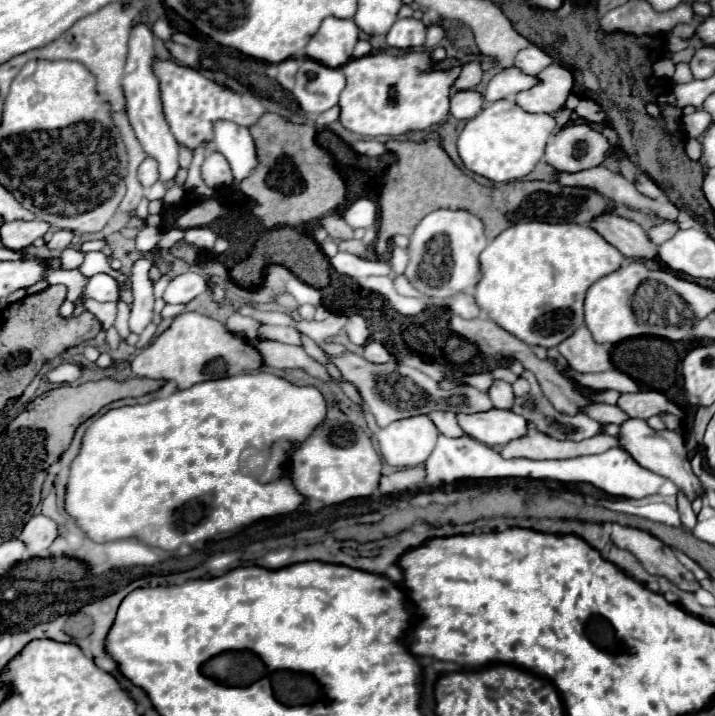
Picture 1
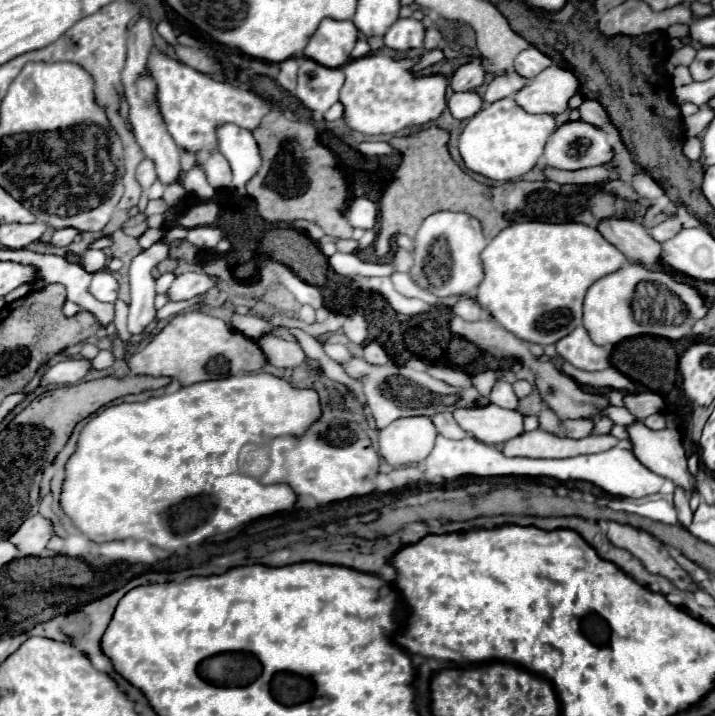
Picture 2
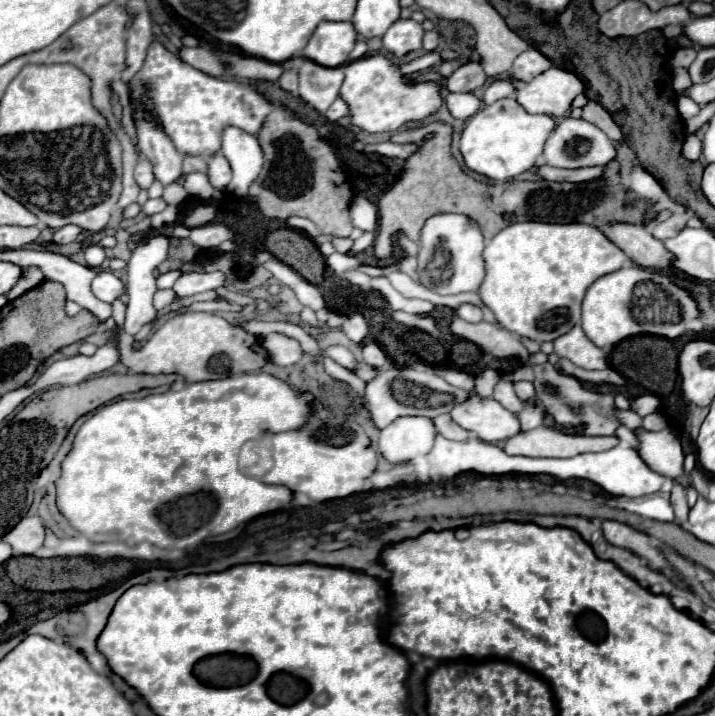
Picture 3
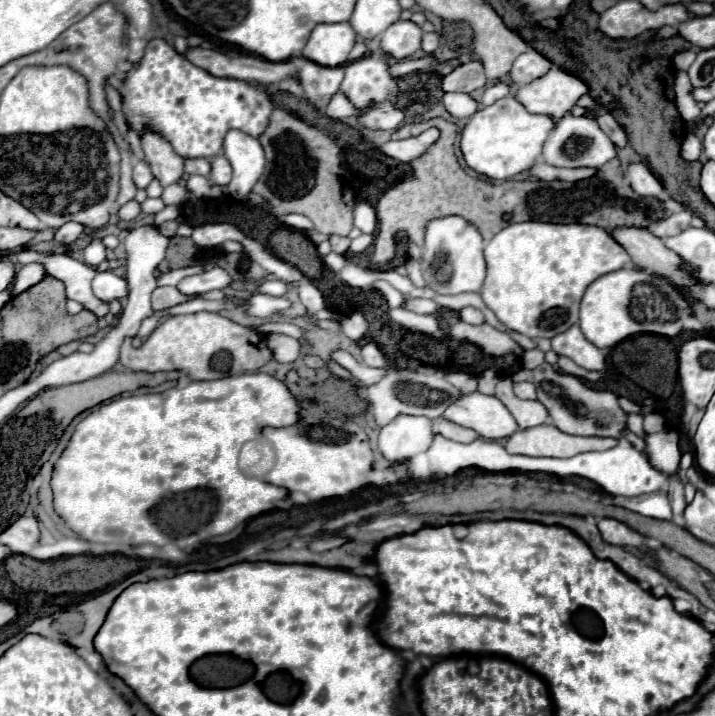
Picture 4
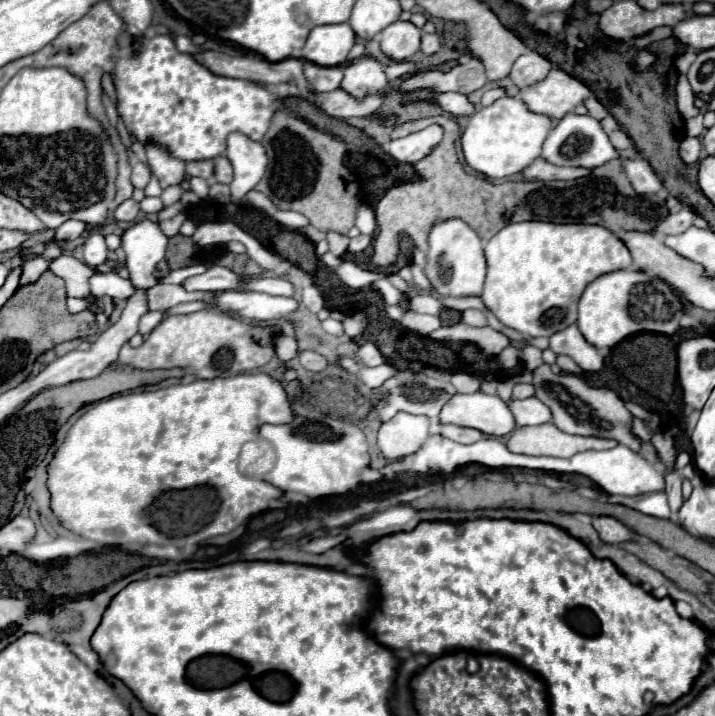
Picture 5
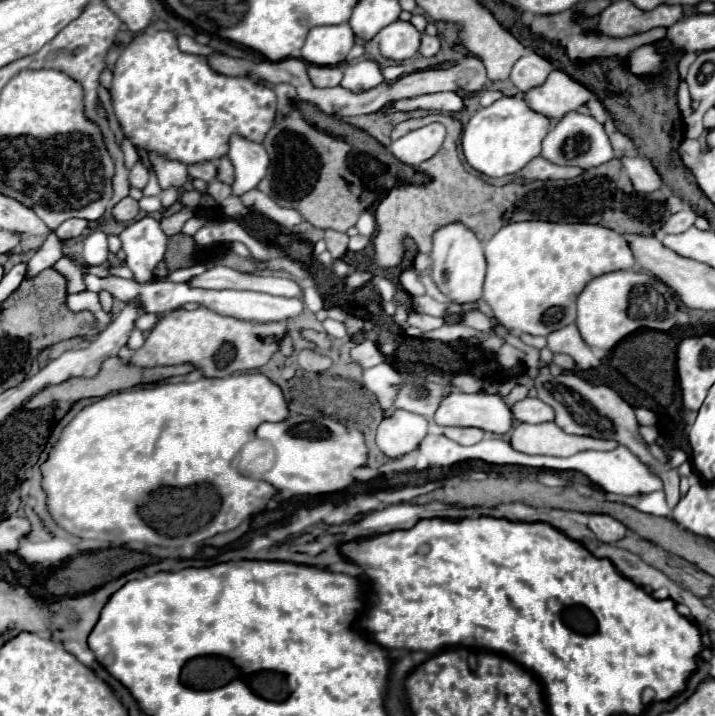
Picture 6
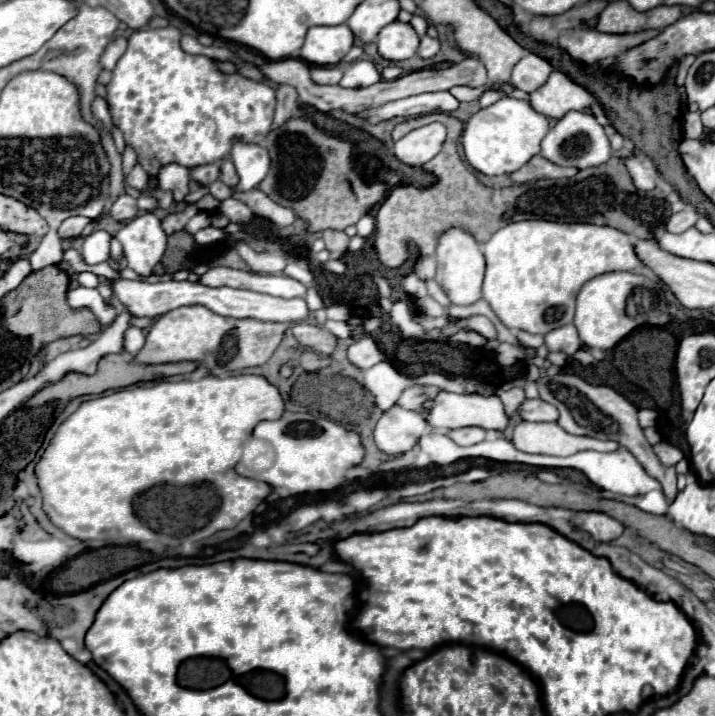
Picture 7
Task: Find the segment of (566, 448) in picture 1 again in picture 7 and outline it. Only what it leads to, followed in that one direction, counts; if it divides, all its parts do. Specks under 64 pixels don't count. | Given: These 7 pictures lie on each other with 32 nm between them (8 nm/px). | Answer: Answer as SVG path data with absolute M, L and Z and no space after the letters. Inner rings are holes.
M520 422L514 428L512 444L528 454L550 454L550 456L570 456L580 450L612 452L618 448L616 442L598 440L590 436L572 436L552 422Z

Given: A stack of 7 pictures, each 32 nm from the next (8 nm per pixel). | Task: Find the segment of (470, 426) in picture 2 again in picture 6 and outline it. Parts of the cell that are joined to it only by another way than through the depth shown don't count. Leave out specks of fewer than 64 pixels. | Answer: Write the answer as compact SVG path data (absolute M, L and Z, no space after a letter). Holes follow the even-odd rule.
M486 392L450 394L440 404L434 420L440 426L472 426L492 434L506 434L514 424L512 412L504 400Z

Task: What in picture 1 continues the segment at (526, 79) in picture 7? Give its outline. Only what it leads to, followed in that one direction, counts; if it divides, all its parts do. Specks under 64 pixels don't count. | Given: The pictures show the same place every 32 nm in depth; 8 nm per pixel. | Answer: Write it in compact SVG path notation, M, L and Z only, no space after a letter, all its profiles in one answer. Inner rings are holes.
M530 44L528 48L520 50L516 54L516 60L514 64L522 70L522 72L528 72L528 74L540 74L546 66L550 66L554 62L554 58L550 54L546 54L542 48L538 48L536 44Z

